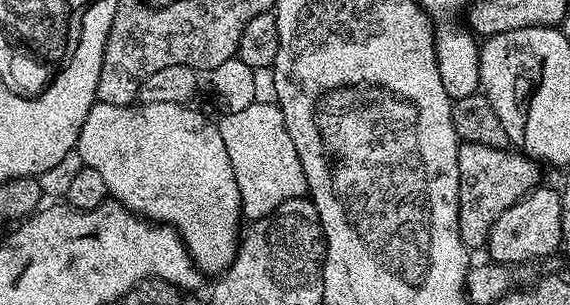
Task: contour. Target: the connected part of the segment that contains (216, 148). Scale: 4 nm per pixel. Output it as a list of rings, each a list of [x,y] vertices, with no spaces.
[[[95,101],[94,107],[88,112],[88,120],[84,120],[84,128],[80,128],[76,149],[82,158],[82,165],[96,168],[96,172],[100,172],[106,185],[106,193],[113,201],[127,206],[139,218],[147,219],[154,224],[165,224],[167,227],[173,227],[182,242],[185,243],[185,250],[190,254],[190,258],[203,275],[214,274],[213,276],[218,276],[230,267],[235,254],[238,252],[240,245],[238,222],[243,221],[242,201],[240,200],[240,188],[236,186],[236,172],[232,172],[232,160],[228,160],[228,152],[224,149],[224,140],[220,140],[217,121],[213,117],[211,119],[205,118],[200,111],[193,110],[192,107],[193,105],[190,104],[152,104],[151,102],[117,106],[116,104]]]

